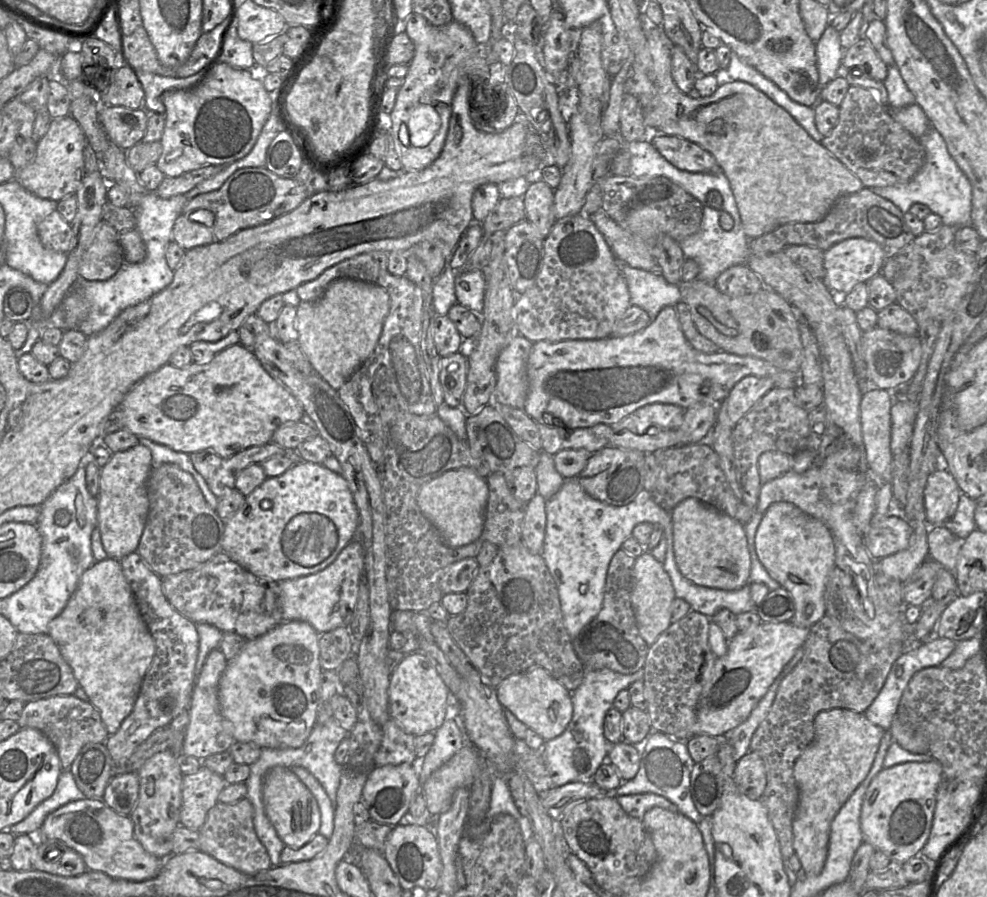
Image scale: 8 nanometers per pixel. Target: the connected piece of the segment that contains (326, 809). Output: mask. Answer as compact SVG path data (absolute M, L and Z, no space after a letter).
M295 766L291 769L316 798L321 813L319 833L329 839L334 830L335 809L333 803L321 783L307 769L301 766Z

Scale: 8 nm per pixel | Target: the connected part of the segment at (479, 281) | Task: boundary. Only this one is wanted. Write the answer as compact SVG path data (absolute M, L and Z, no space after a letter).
M458 271L455 278L457 303L480 315L484 308L486 287L487 281L484 271Z

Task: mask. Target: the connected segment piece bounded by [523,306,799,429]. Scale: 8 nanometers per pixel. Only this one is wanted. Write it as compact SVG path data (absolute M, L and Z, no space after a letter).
M666 306L646 328L624 337L609 337L599 340L565 340L561 342L539 341L533 343L527 361L528 393L523 410L538 424L551 426L558 424L568 429L587 428L597 424L613 425L620 422L637 409L653 403L674 404L685 410L698 405L719 405L728 397L733 387L746 376L770 377L773 380L774 387L777 388L796 388L799 382L799 373L778 369L769 362L759 358L752 356L739 356L725 351L703 353L696 350L685 338L675 306Z

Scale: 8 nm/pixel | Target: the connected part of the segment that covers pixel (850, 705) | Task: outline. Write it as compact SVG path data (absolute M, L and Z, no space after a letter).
M827 615L809 629L808 637L801 648L803 649L802 659L782 680L767 717L754 733L750 743L750 751L756 752L765 766L767 784L759 800L767 808L784 860L789 860L794 854L793 820L799 800L794 765L802 752L814 740L815 717L822 711L835 708L864 713L883 688L894 662L904 653L903 641L879 637L859 639L845 631L836 619Z

